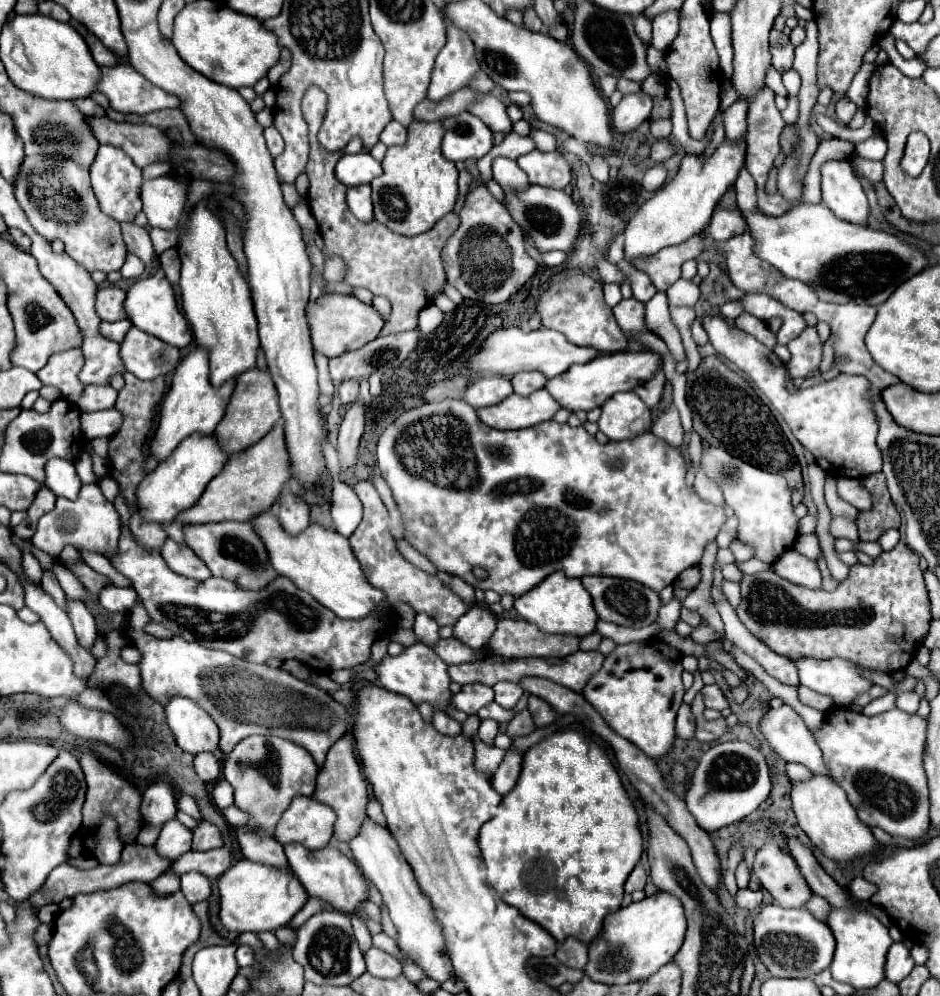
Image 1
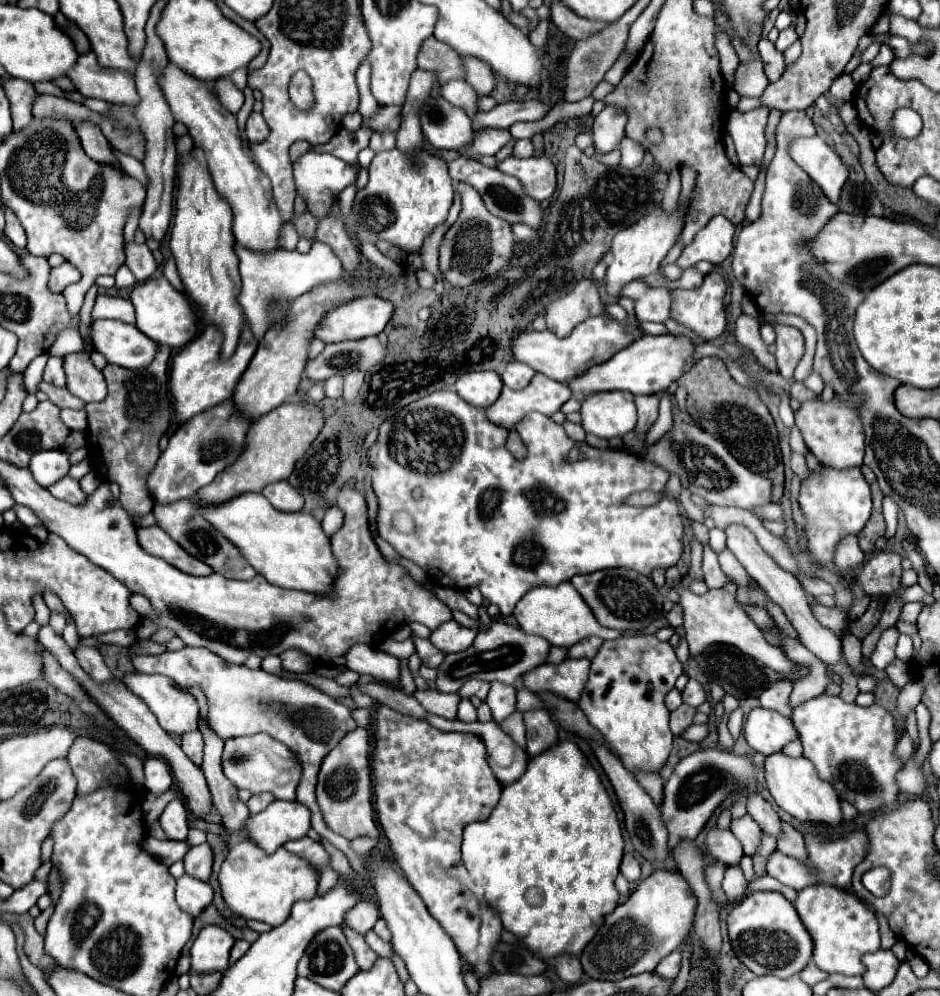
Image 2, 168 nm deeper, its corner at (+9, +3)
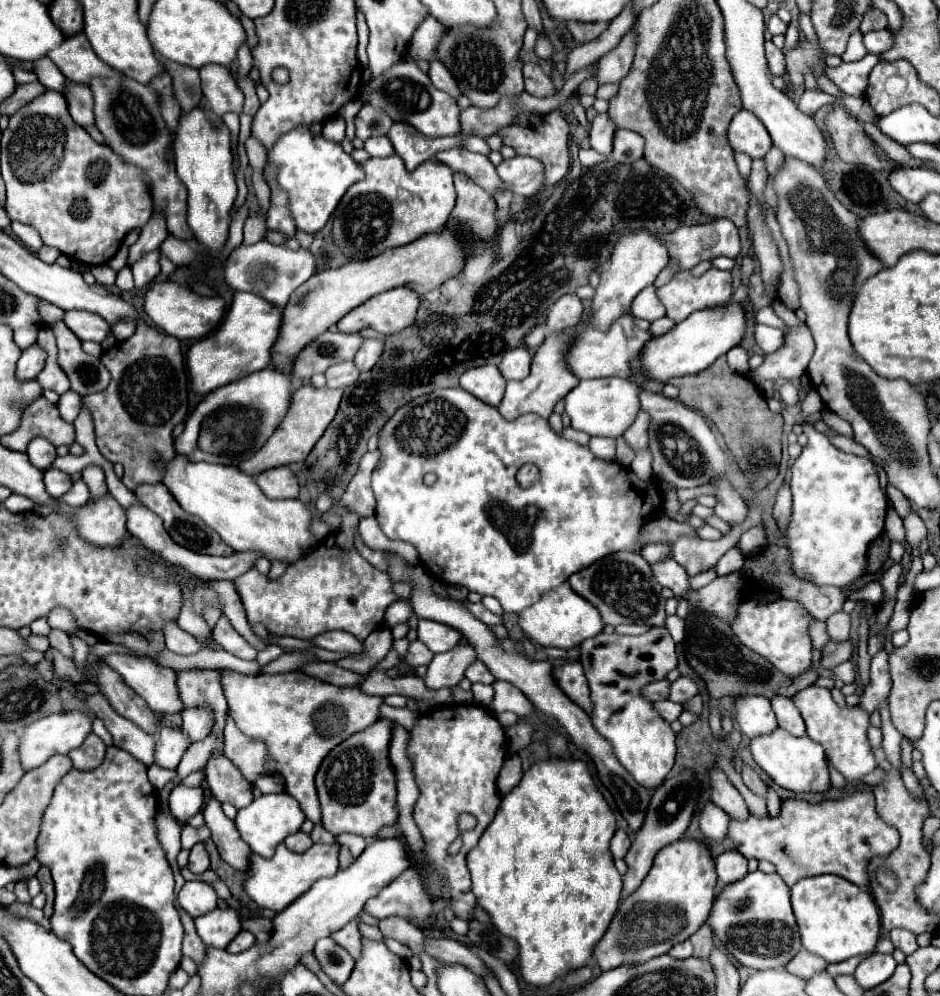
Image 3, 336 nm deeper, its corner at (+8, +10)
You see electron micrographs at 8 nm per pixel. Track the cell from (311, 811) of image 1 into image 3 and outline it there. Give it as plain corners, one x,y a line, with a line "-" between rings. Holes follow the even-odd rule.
282,792
282,794
262,794
260,798
254,798
254,802
250,806
238,810
238,816
234,822
236,822
240,836
252,848
252,852
268,858
268,856
272,856
276,844
284,842
284,838
290,836
292,832
300,830
304,820
306,820
306,816
304,816
298,800
294,800
290,794

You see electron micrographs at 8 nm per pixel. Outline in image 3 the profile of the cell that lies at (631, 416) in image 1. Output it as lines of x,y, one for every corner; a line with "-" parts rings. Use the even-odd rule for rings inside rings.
596,378
596,380
580,380
580,384
564,398
566,412
572,420
572,428
582,430
590,436
610,436
618,438
626,432
626,428
636,420
640,412
640,386
632,380
620,378

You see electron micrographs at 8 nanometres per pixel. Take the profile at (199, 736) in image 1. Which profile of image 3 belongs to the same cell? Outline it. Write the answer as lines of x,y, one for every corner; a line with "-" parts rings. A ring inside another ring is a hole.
110,654
104,662
114,668
124,682
146,700
156,714
180,714
184,704
176,688
176,672
154,664
150,658

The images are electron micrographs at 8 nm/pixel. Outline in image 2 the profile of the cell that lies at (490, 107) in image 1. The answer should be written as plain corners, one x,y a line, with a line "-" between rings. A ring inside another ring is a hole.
451,79
451,83
441,85
441,97
447,99
451,105
461,107
469,117
477,113
477,93
469,87
465,79

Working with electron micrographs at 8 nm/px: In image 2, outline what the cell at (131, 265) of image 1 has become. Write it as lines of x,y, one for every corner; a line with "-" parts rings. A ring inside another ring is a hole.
123,265
123,267
119,267
119,271
115,273
115,285
121,289
121,287
131,287
131,285
135,285
135,277
131,275
131,271

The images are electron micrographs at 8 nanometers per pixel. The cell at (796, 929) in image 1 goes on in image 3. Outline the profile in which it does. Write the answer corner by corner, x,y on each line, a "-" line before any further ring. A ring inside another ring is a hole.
756,870
736,884
728,884
716,898
708,924
726,950
740,964
754,970
782,970
802,950
798,924
790,906
790,888
778,874

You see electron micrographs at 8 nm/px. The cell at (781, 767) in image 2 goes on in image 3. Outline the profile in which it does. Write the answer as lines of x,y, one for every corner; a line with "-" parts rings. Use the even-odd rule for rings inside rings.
778,728
776,732
768,734
768,736
760,736
754,738
750,742
752,748
752,756
754,762
784,790
790,790
794,794
810,794
810,792
828,792
830,790
830,770
828,770
828,762
824,756
824,748
820,748
820,744
816,744
814,740
810,740
808,736
804,738
794,738
788,732
782,732
782,728

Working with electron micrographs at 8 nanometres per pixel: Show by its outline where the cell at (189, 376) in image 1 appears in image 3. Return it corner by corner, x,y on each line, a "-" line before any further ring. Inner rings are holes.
234,292
232,306
226,312
226,318
220,326
198,340
188,350
188,374
192,392
198,396
206,396
212,390
236,382
256,370
264,370
270,366
270,350
274,340
278,338
282,310
268,304
264,298
250,292

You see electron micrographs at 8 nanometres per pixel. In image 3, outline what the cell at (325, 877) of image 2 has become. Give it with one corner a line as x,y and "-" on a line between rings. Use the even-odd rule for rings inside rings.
340,834
336,836
340,845
348,846
352,856
357,858
366,848
366,840
362,836
354,834

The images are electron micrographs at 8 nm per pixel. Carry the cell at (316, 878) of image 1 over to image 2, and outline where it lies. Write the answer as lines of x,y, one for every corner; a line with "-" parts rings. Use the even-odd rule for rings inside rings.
303,837
303,839
299,839
299,841
287,841
283,847
285,847
289,853
307,859
311,865
319,867
319,871
323,871
323,869
329,865
329,855
327,855
327,851
323,849
321,843
313,841
311,837

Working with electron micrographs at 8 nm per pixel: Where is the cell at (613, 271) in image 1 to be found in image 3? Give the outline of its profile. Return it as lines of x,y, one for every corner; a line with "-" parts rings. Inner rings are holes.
654,284
646,286
646,288
634,298
634,302
632,302
632,314
634,314
636,318
644,318
644,320
650,320
650,322
654,322
654,320
658,320
658,318
662,318
662,316
666,314
664,304
662,304
660,298
656,296
656,286
654,286

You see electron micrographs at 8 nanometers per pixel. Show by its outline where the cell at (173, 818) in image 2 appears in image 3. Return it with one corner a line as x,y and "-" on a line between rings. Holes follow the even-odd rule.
176,786
170,794
170,812
178,820
190,820
194,814
200,812
204,804
204,790
202,788
186,788

